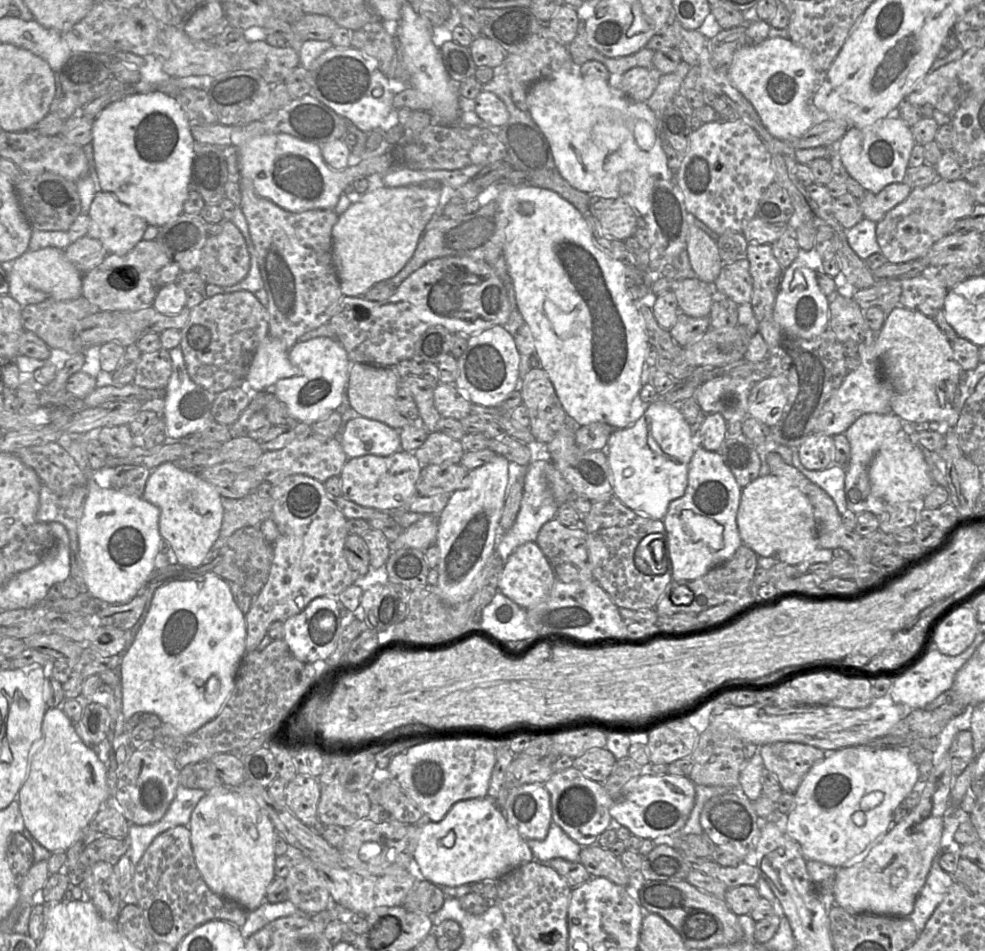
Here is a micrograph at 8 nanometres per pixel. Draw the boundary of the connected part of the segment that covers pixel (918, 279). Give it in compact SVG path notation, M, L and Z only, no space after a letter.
M928 266L919 275L902 279L901 283L900 305L903 307L929 317L944 309L948 289L938 267Z

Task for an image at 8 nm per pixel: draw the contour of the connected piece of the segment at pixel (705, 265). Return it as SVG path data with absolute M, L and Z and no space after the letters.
M689 224L689 235L687 242L687 251L692 266L693 271L695 272L696 277L710 285L713 285L722 268L722 261L719 254L718 248L718 238L719 236L710 230L716 237L717 240L709 236L704 230L697 227L695 224Z

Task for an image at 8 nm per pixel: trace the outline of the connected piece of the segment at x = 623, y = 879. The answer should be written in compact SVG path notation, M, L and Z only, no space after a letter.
M598 844L582 847L580 862L591 877L604 877L617 885L627 887L629 873L620 858L613 855L609 849Z

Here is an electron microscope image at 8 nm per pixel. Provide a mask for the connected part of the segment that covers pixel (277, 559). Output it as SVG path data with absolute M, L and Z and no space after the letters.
M303 474L290 475L274 486L271 516L277 525L279 535L274 543L274 555L268 580L260 593L254 597L245 616L246 652L258 648L273 622L285 622L288 618L302 612L317 597L337 598L341 592L356 582L356 575L344 555L345 540L349 535L348 519L338 509L334 499L326 492L324 483Z

